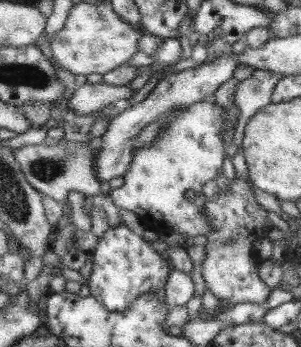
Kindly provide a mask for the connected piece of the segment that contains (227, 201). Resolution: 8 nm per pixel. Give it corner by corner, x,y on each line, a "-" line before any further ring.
236,177
234,181
228,182
226,190
220,190
218,199
206,200
204,204
204,211
213,230
206,237
209,238
210,245
206,245
207,256
202,262
202,278
206,289
210,290
218,301
230,305
264,305
271,294
271,289
262,281
256,267
259,260
253,245
261,237
266,238
264,222
268,221
268,212
257,203
254,188
250,178

